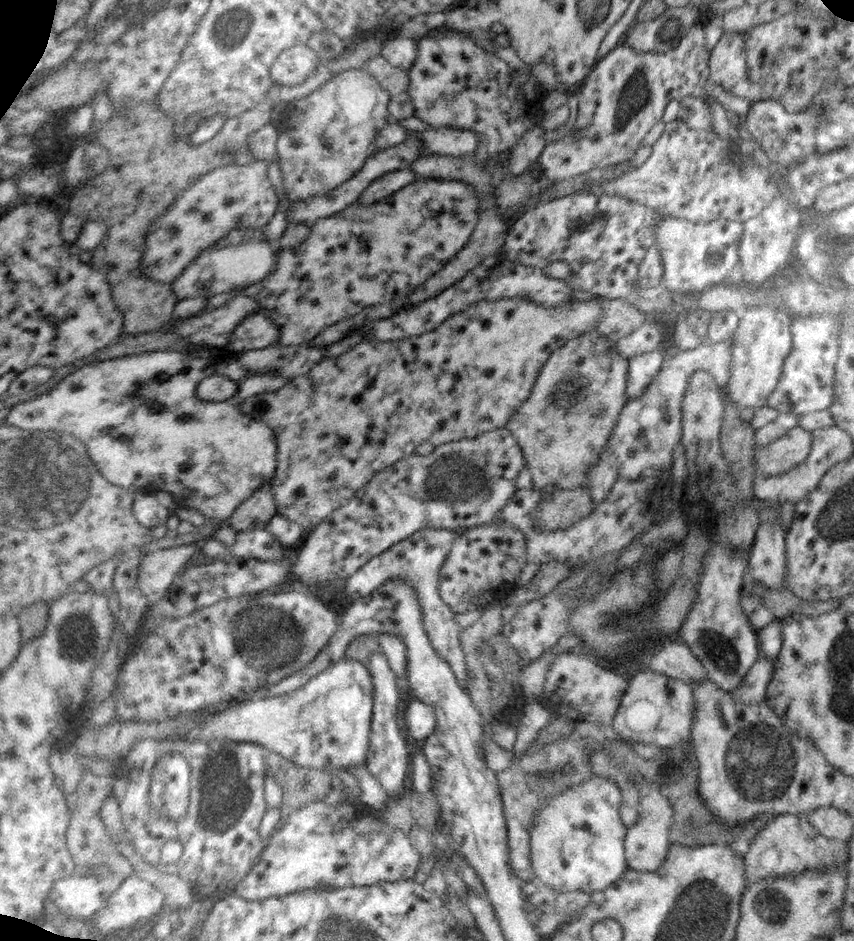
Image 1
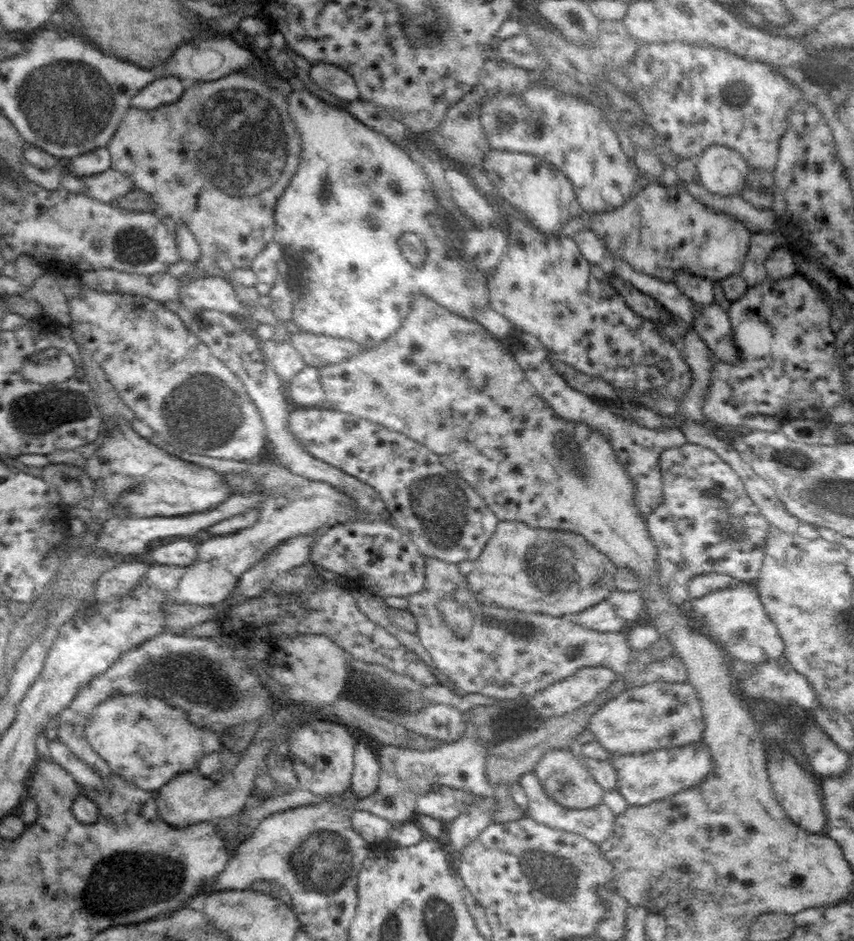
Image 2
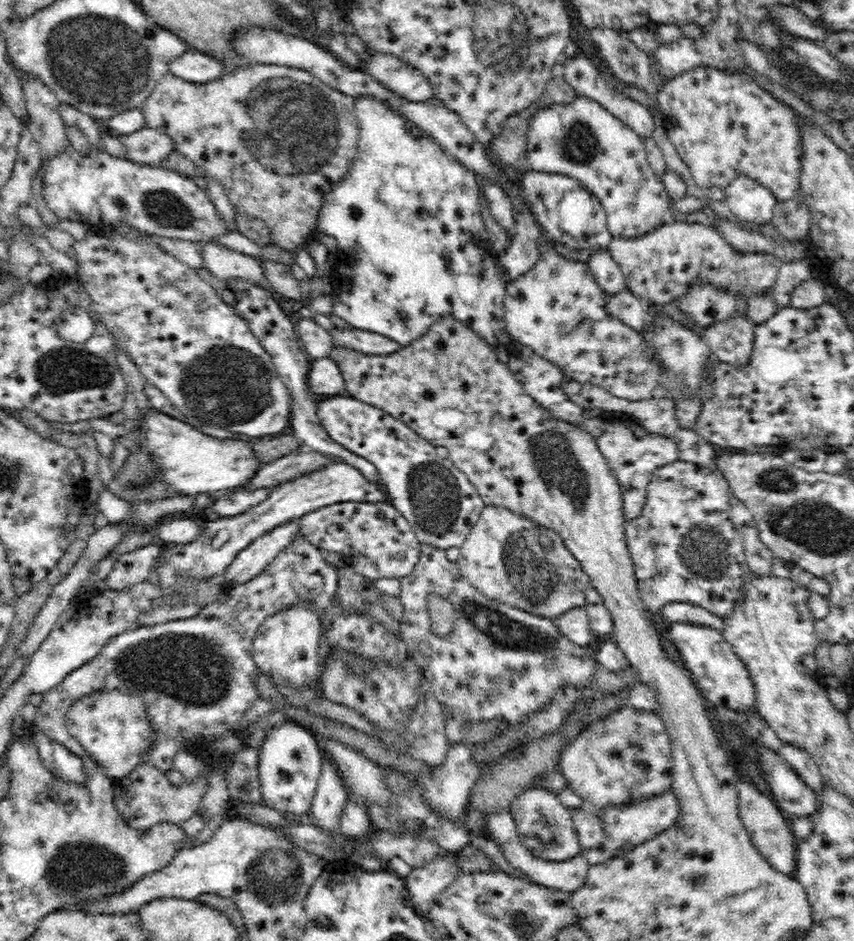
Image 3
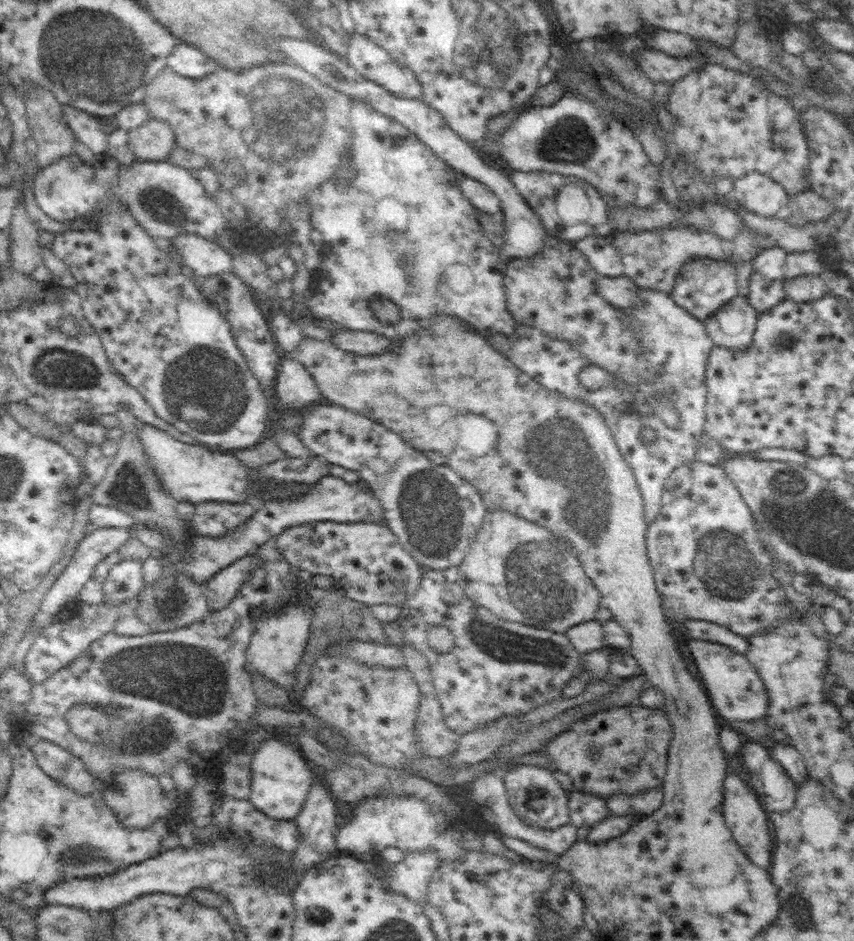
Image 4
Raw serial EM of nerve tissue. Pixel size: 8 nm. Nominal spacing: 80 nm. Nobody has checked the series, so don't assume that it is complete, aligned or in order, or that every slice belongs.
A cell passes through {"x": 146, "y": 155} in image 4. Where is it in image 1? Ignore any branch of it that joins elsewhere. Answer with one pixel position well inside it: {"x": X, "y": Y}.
{"x": 5, "y": 640}

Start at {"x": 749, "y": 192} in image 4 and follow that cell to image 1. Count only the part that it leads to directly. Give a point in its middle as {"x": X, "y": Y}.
{"x": 294, "y": 64}

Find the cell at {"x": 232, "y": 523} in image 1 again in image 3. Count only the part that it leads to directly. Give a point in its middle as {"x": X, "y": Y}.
{"x": 367, "y": 343}

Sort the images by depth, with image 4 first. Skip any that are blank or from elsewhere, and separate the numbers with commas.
4, 3, 2, 1

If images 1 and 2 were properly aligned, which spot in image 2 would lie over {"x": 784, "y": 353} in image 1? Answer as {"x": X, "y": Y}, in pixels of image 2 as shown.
{"x": 671, "y": 741}

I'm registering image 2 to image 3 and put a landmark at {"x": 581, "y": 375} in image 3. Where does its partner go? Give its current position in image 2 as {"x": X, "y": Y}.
{"x": 584, "y": 359}

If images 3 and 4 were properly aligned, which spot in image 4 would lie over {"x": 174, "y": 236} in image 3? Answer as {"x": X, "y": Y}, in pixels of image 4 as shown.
{"x": 162, "y": 234}

